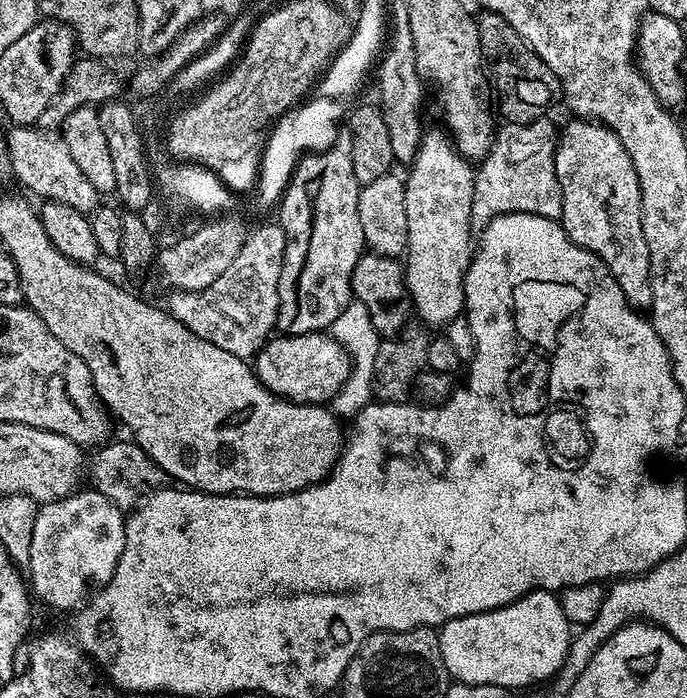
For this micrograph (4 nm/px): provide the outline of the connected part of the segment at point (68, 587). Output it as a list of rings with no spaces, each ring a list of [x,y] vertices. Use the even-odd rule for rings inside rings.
[[[77,490],[61,500],[41,503],[36,513],[26,572],[35,599],[37,596],[45,600],[52,608],[75,609],[83,605],[89,595],[88,583],[93,580],[96,586],[107,584],[124,549],[125,517],[122,512],[102,493],[87,491]]]

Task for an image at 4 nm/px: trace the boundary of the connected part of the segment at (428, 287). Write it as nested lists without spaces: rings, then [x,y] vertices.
[[[432,130],[425,131],[410,168],[416,172],[406,176],[404,185],[408,231],[408,250],[402,264],[404,284],[415,315],[417,312],[425,325],[446,326],[465,311],[464,275],[474,255],[472,199],[476,173],[447,135],[435,136]]]

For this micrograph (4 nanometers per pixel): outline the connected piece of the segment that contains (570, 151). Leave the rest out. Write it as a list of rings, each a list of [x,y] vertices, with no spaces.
[[[572,118],[569,121],[569,124],[562,128],[556,141],[556,177],[562,198],[562,214],[559,221],[572,241],[592,252],[608,267],[622,294],[633,308],[651,309],[650,250],[646,246],[646,234],[642,230],[640,183],[630,162],[630,154],[626,154],[620,139],[603,124],[587,118]]]

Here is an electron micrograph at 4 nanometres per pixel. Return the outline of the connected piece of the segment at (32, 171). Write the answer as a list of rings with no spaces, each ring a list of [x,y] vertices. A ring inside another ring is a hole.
[[[15,125],[7,131],[8,153],[11,158],[15,179],[41,200],[62,202],[84,215],[91,215],[100,204],[100,194],[94,190],[90,180],[78,169],[78,164],[70,155],[64,137],[53,129],[39,126]]]

